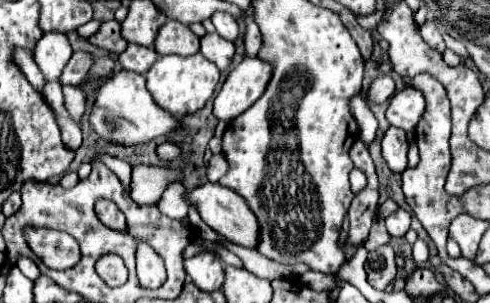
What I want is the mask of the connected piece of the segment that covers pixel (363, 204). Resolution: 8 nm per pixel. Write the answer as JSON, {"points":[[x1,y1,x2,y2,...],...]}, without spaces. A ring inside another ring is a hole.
{"points":[[358,160,356,166,366,172,368,184,354,196,352,206,348,210,350,218,350,236,348,242,360,244,368,238,370,226,376,218,376,206,378,206,378,176,374,172,374,164,370,160]]}

